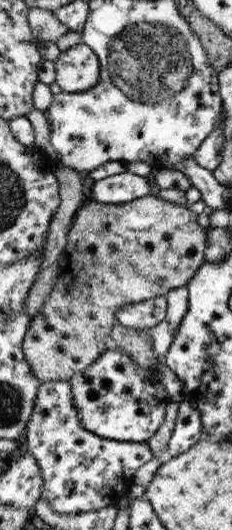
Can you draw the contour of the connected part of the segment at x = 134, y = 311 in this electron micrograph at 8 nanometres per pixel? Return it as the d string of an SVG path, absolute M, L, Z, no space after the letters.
M161 296L149 301L124 306L116 312L120 326L150 331L164 321L167 313L167 298Z

